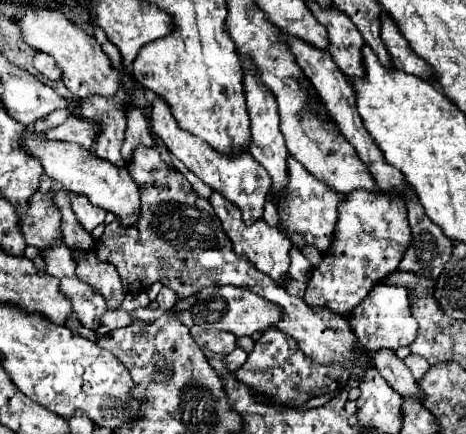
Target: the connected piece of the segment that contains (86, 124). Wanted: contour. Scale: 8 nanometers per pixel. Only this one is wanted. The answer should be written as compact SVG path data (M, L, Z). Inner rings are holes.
M70 115L62 125L48 129L44 135L48 139L74 141L74 143L80 143L86 149L92 149L92 145L96 145L96 139L100 135L100 125L94 125L94 121L88 121L84 117Z

